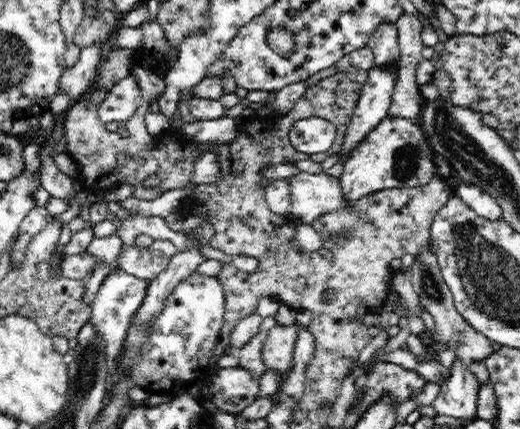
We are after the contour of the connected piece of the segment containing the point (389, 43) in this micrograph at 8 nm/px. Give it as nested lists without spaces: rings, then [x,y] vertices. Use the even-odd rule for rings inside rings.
[[[383,22],[377,33],[371,34],[368,43],[374,54],[374,66],[396,69],[399,73],[401,61],[400,45],[398,44],[398,29],[395,24]]]

